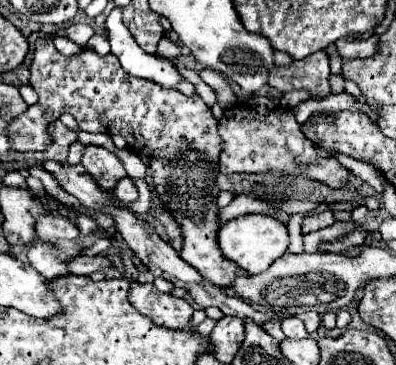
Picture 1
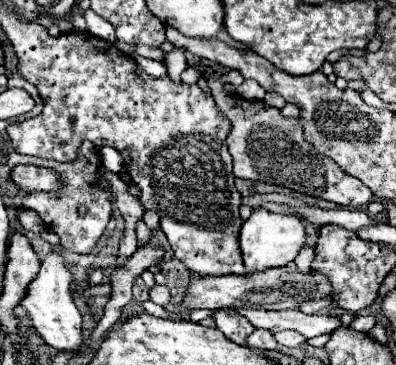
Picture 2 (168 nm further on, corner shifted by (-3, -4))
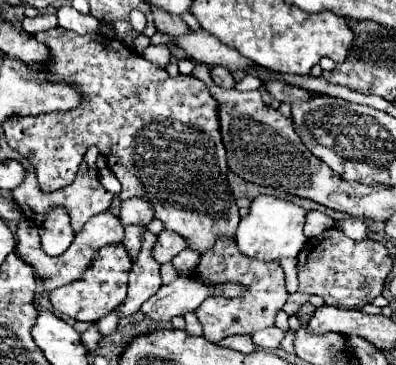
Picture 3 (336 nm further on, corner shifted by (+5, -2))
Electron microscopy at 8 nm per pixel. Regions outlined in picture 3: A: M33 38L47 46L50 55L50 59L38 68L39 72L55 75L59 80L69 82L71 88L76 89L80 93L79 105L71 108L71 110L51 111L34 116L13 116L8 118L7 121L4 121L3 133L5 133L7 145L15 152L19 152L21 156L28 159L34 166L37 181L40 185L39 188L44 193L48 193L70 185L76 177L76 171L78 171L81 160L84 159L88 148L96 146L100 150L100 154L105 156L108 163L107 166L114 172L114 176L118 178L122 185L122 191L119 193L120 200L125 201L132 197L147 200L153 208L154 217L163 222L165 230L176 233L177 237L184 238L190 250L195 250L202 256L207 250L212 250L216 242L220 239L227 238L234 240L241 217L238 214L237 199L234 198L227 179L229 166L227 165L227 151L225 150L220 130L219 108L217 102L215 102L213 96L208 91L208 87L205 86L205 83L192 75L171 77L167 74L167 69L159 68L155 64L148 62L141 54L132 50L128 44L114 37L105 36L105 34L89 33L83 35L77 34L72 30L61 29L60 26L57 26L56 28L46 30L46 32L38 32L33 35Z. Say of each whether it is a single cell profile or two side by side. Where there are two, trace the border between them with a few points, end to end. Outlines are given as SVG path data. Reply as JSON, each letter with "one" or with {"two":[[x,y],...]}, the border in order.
{"A":"one"}

